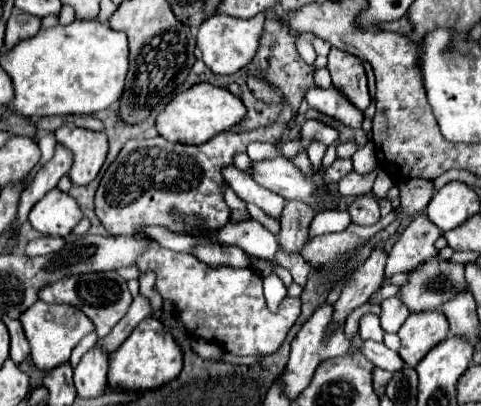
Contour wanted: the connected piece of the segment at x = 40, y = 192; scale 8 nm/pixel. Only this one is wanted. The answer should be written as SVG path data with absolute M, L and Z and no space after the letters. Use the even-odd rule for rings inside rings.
M57 142L53 158L39 168L39 172L37 172L35 178L33 178L33 182L31 182L31 184L23 190L23 194L21 194L19 218L17 218L19 224L27 220L27 214L29 214L29 210L31 210L31 206L33 206L39 198L43 198L51 188L55 188L57 182L59 182L65 174L69 174L71 166L73 166L73 154L71 154L69 150L65 150L63 144Z

